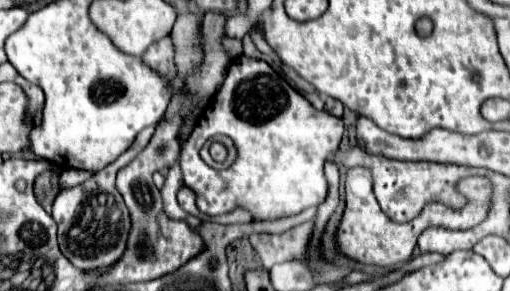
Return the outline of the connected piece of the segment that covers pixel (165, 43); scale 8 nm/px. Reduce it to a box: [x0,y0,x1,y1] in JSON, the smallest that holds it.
[143,38,175,78]

